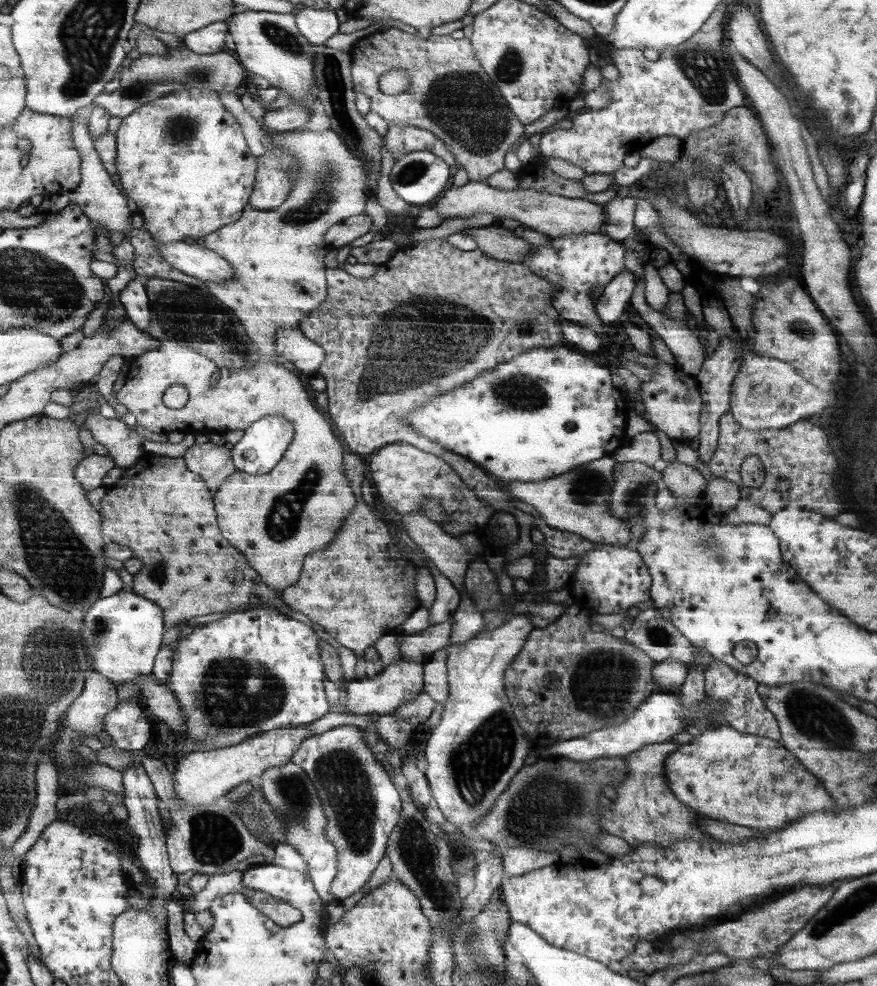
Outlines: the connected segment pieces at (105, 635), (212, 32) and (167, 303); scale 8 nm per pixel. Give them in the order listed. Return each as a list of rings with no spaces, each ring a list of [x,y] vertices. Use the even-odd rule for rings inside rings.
[[[123,590],[111,598],[101,598],[85,616],[83,638],[91,664],[99,674],[107,676],[115,686],[135,682],[139,676],[153,674],[159,652],[165,646],[165,610],[135,590]]]
[[[215,22],[207,28],[199,28],[195,34],[187,34],[187,38],[183,40],[193,52],[199,52],[199,54],[211,54],[215,56],[217,52],[225,52],[225,40],[227,40],[227,32],[229,30],[229,24],[225,22]]]
[[[147,278],[147,290],[155,312],[149,334],[159,342],[179,342],[181,346],[209,358],[213,366],[227,370],[249,370],[259,364],[259,348],[245,330],[241,318],[233,314],[231,308],[217,296],[213,296],[207,286],[197,288],[177,280]]]

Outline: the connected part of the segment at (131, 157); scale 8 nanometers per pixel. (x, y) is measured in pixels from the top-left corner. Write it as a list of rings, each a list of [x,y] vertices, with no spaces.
[[[191,88],[149,102],[127,116],[117,132],[117,172],[125,194],[137,204],[143,226],[157,242],[171,244],[187,238],[207,238],[243,218],[259,178],[259,158],[253,154],[237,116],[225,108],[215,90]]]

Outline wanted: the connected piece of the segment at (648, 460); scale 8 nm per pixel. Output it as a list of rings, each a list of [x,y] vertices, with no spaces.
[[[641,432],[633,436],[615,456],[619,464],[623,462],[643,462],[643,464],[655,464],[657,460],[663,460],[663,442],[657,432]]]

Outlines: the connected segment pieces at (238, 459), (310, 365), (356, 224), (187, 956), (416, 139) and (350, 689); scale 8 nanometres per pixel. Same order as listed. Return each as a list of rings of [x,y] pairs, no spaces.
[[[267,416],[245,430],[245,438],[231,448],[239,472],[253,476],[271,474],[291,448],[295,424],[285,416]]]
[[[279,330],[277,334],[279,356],[289,358],[297,370],[313,376],[323,366],[327,352],[317,342],[309,340],[301,330]]]
[[[363,212],[361,216],[353,216],[341,224],[335,224],[327,232],[325,242],[333,248],[343,248],[343,246],[349,246],[353,240],[365,236],[369,230],[373,230],[373,218],[367,212]]]
[[[167,902],[167,916],[169,916],[169,946],[171,952],[175,954],[175,958],[179,962],[187,962],[193,964],[197,950],[199,950],[199,942],[195,942],[187,930],[185,930],[185,916],[187,916],[187,906],[185,902]]]
[[[389,124],[389,134],[385,136],[385,146],[393,154],[395,162],[401,160],[401,156],[419,152],[419,150],[431,150],[439,158],[447,160],[451,166],[457,164],[457,156],[449,150],[445,140],[435,136],[433,132],[419,128],[419,126],[409,126],[409,124]]]
[[[401,660],[395,662],[393,666],[385,668],[385,672],[381,672],[375,678],[365,678],[365,680],[351,680],[347,686],[347,700],[343,702],[343,708],[347,712],[355,712],[355,714],[395,714],[401,706],[409,704],[411,700],[419,698],[425,692],[425,666],[427,662],[413,662],[413,660]]]

